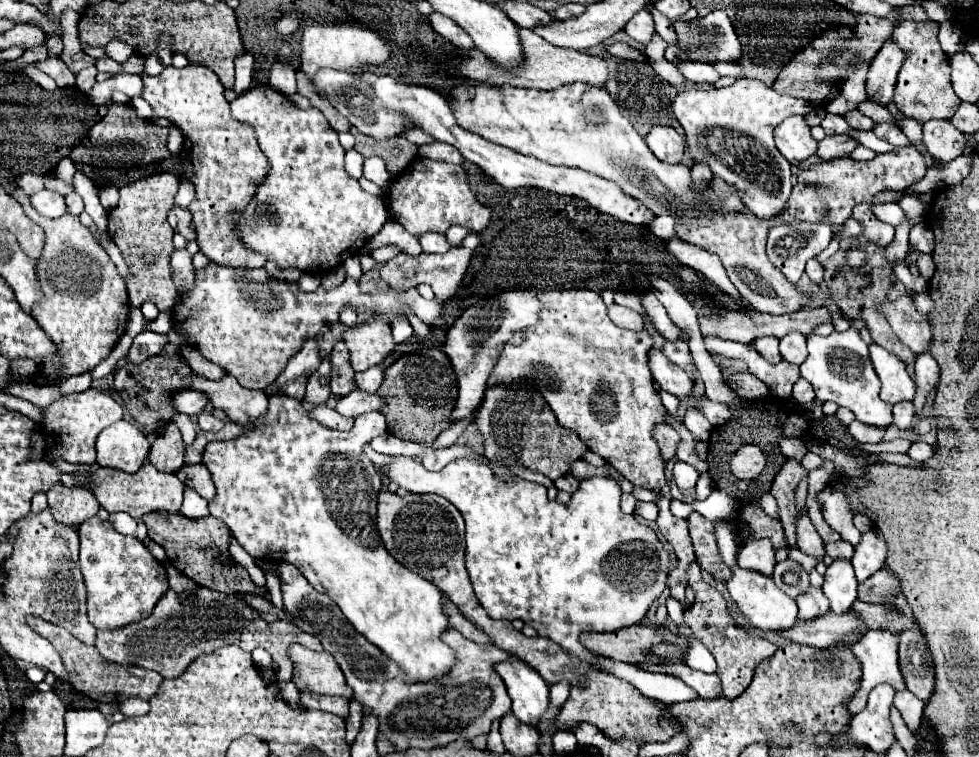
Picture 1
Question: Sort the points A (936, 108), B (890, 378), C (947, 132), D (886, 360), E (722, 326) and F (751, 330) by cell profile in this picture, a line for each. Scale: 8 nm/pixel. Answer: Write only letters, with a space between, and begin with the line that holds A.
A
B D
C
E F

